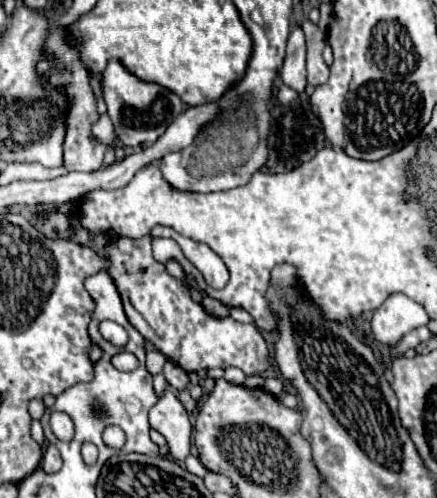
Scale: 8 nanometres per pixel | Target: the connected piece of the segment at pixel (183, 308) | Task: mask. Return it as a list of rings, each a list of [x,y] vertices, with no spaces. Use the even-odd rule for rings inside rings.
[[[117,237],[107,243],[107,273],[111,275],[123,299],[129,323],[159,349],[169,361],[185,371],[211,367],[239,367],[245,375],[259,375],[269,367],[267,343],[253,323],[239,323],[231,317],[213,317],[189,297],[187,287],[173,279],[165,267],[155,261],[149,237]]]

